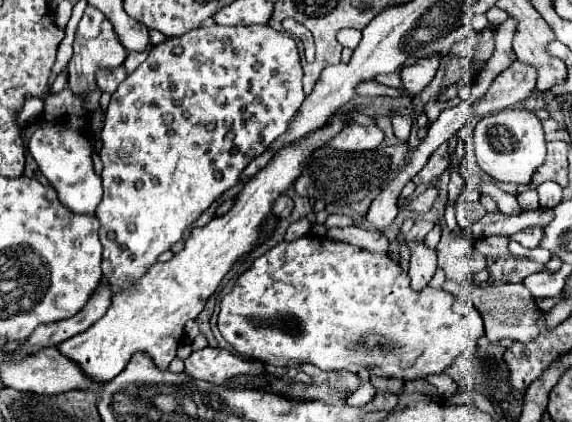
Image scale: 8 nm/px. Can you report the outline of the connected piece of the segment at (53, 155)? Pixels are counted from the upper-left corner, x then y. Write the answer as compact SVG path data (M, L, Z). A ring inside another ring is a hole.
M70 89L52 93L46 99L42 127L30 137L28 153L36 159L40 171L48 177L50 185L58 191L60 203L72 213L94 213L102 199L102 179L92 165L92 147L88 141L88 113L82 107L82 99Z

